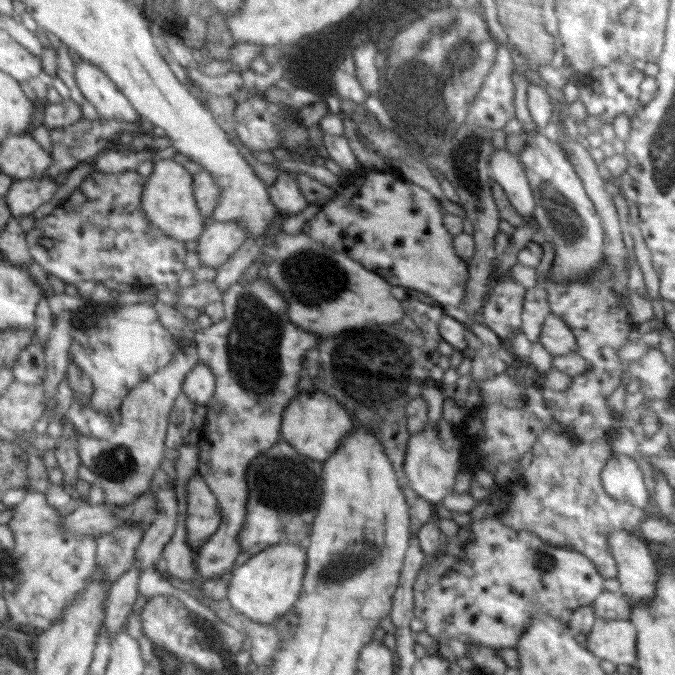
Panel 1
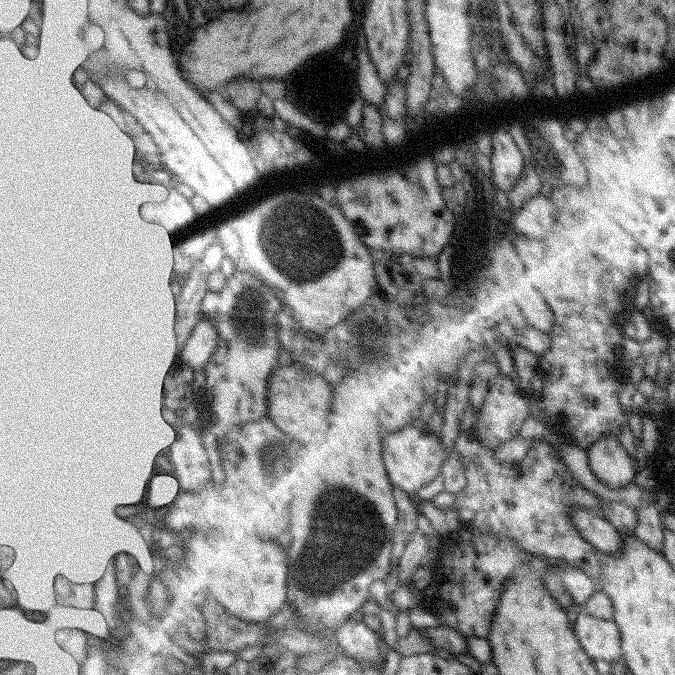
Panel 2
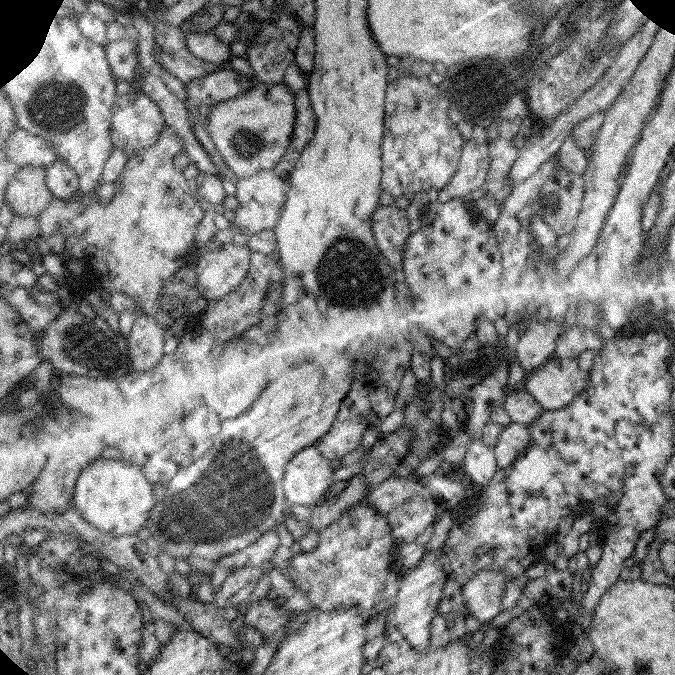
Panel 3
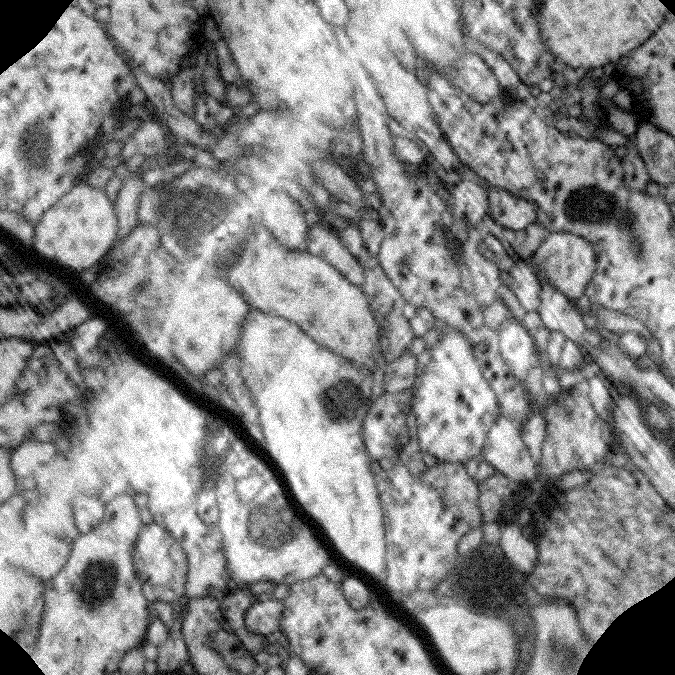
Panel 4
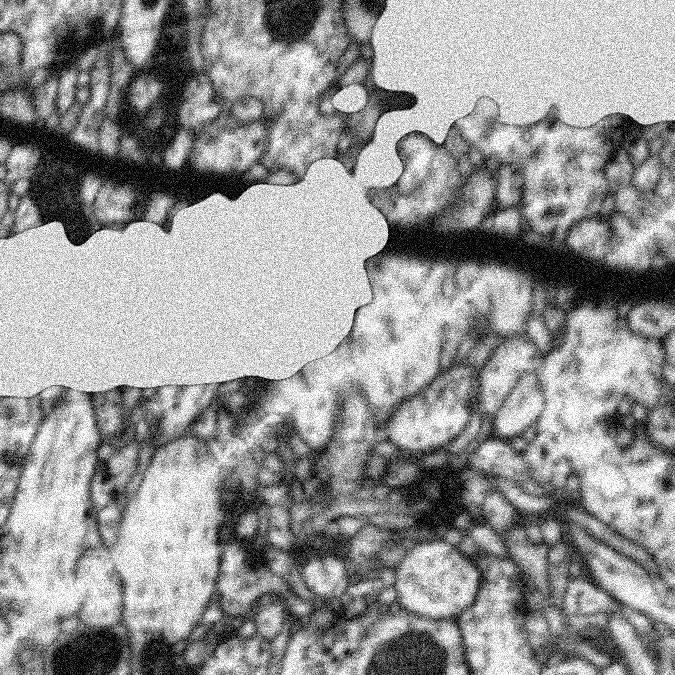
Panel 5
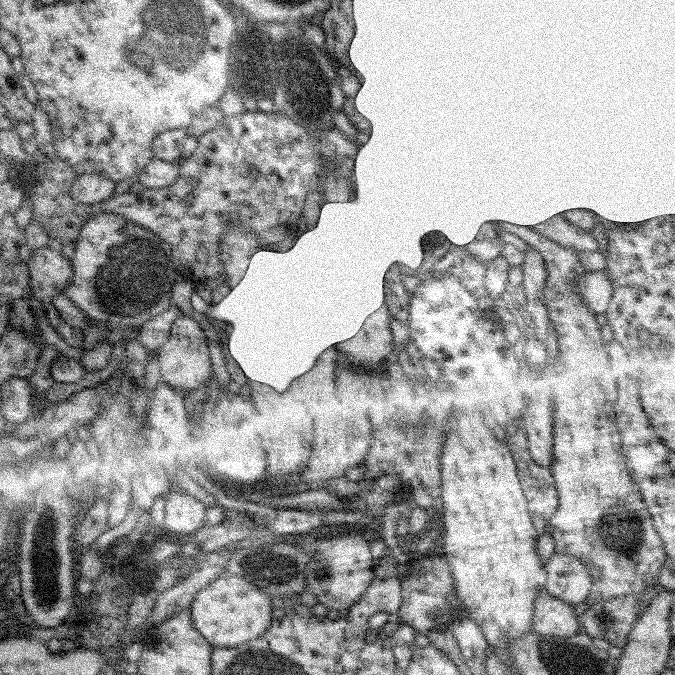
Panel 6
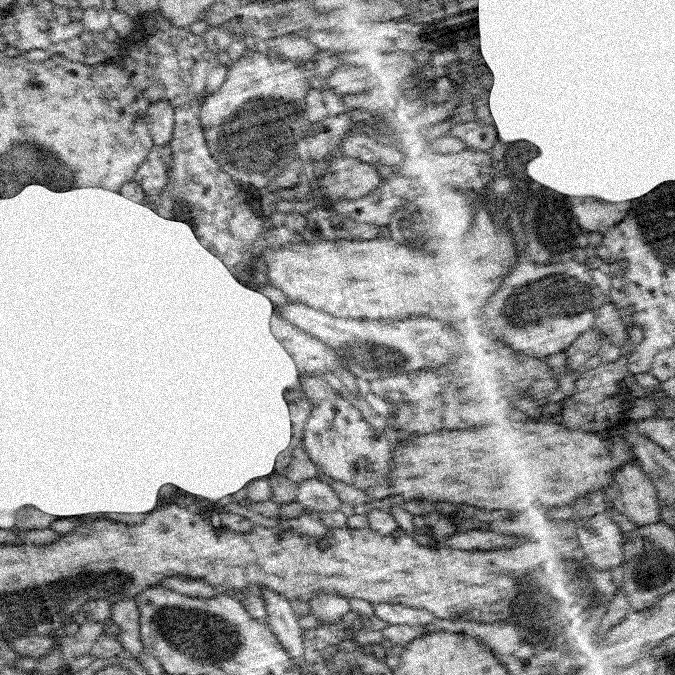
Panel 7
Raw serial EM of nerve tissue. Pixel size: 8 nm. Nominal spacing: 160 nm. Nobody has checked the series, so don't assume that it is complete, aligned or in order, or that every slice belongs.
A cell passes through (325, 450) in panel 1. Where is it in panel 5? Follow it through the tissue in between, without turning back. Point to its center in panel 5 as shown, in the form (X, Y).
(428, 423)

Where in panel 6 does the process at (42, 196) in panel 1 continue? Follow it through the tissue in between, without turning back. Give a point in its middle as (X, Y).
(89, 189)

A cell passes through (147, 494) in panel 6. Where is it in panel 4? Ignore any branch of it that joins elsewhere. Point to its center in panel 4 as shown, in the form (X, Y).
(152, 438)

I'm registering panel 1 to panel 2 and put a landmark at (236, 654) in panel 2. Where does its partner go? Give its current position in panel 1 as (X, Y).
(244, 658)

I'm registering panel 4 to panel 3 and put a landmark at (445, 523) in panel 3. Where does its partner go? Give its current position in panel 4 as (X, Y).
(429, 136)

